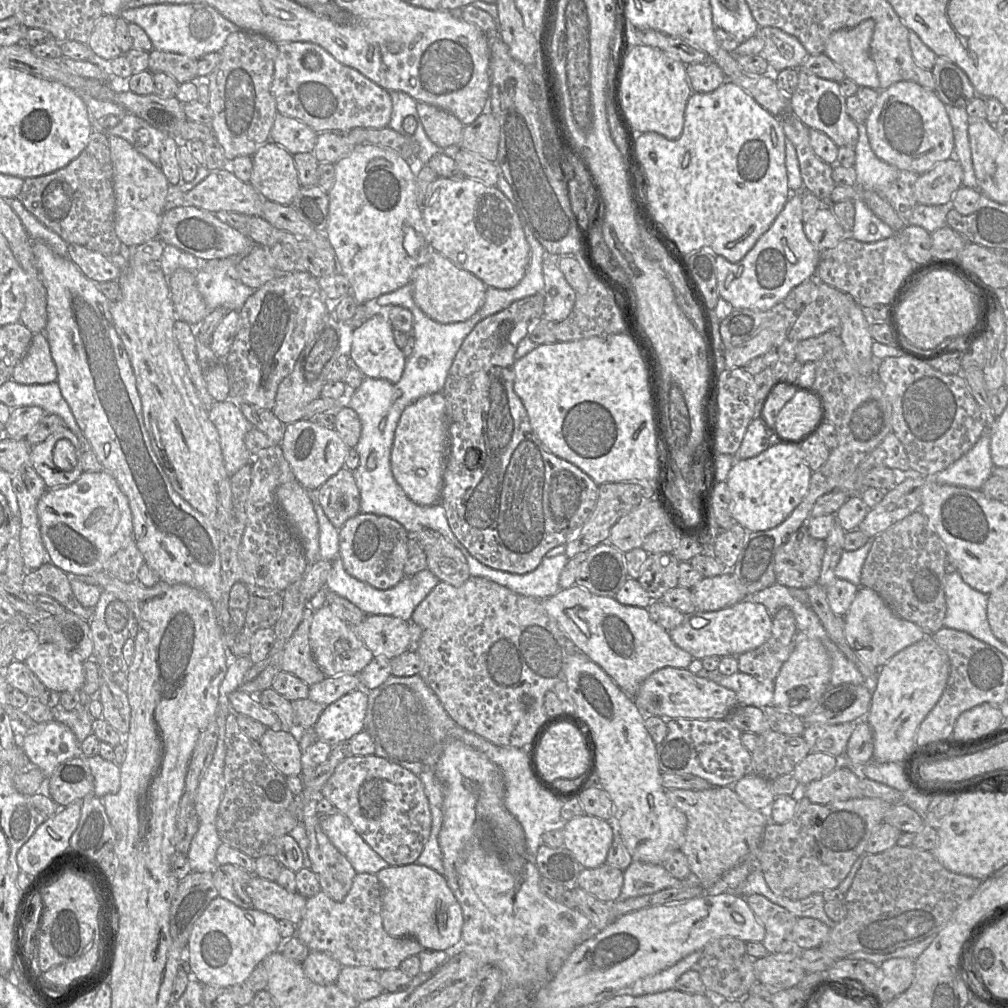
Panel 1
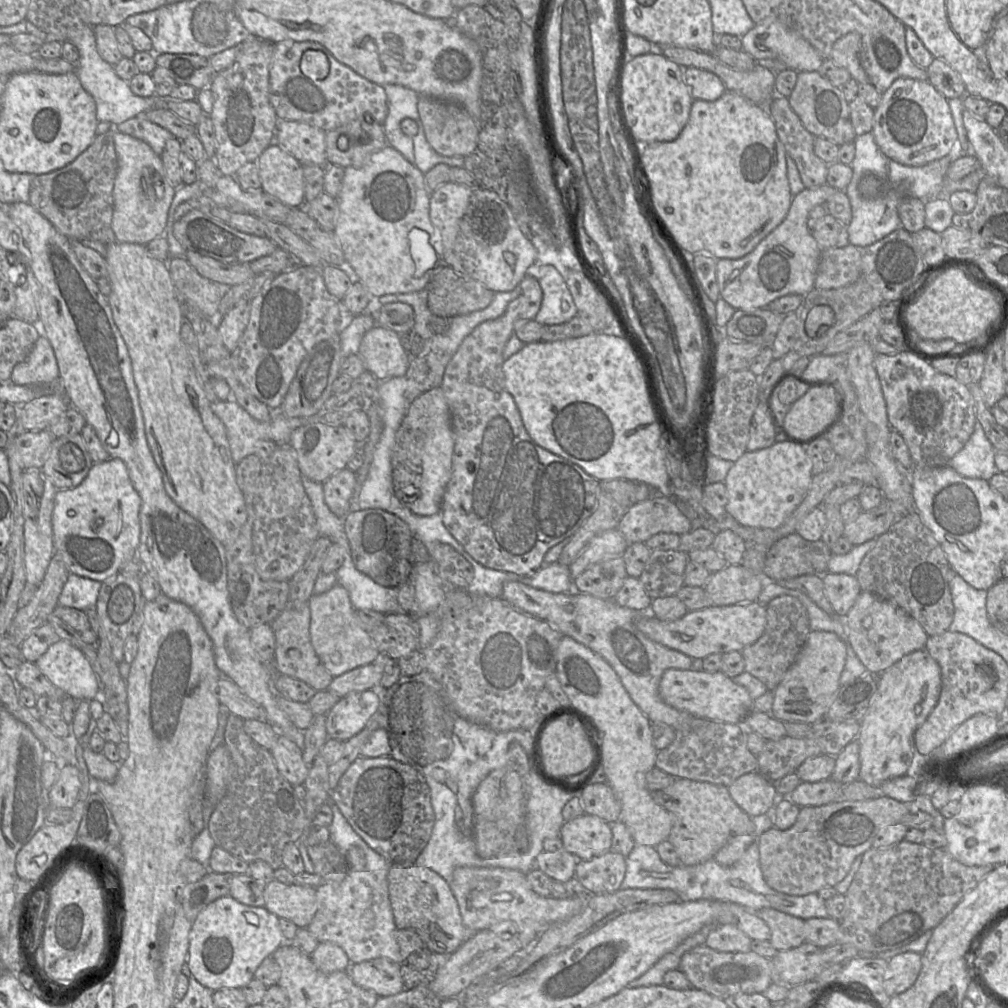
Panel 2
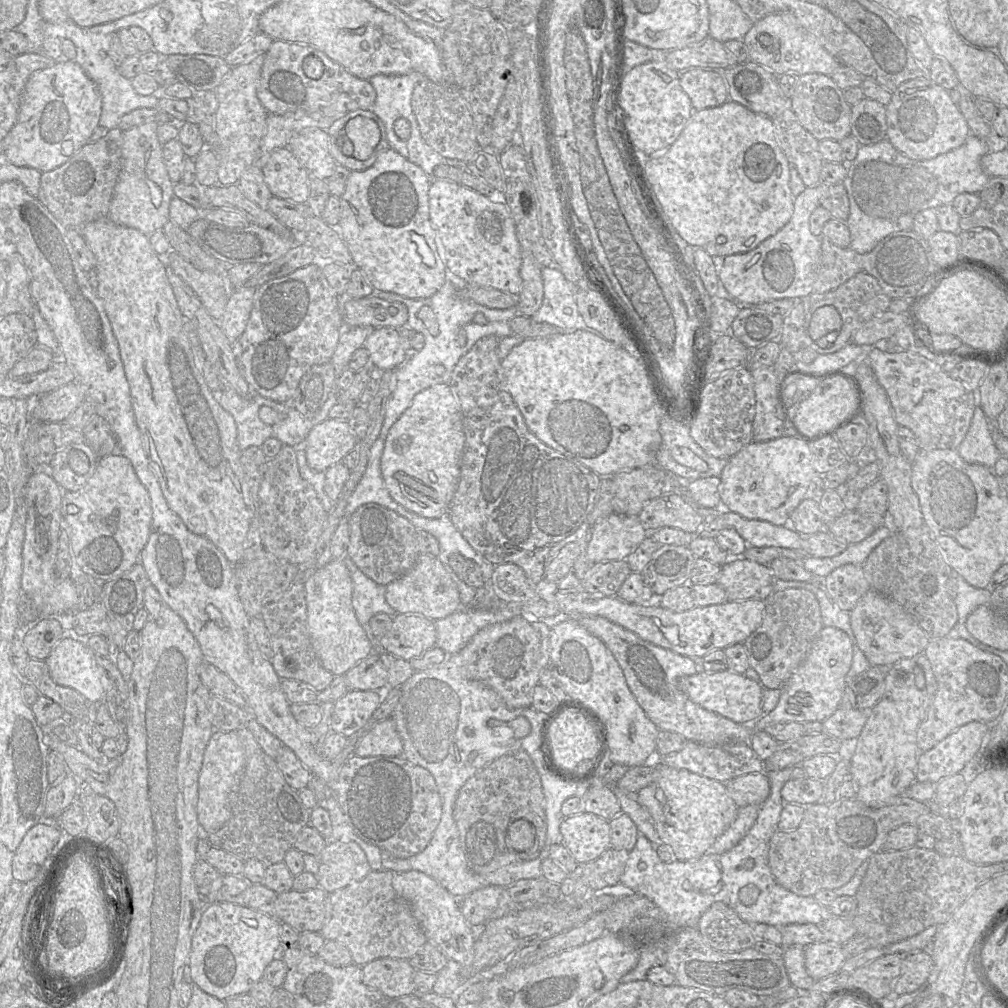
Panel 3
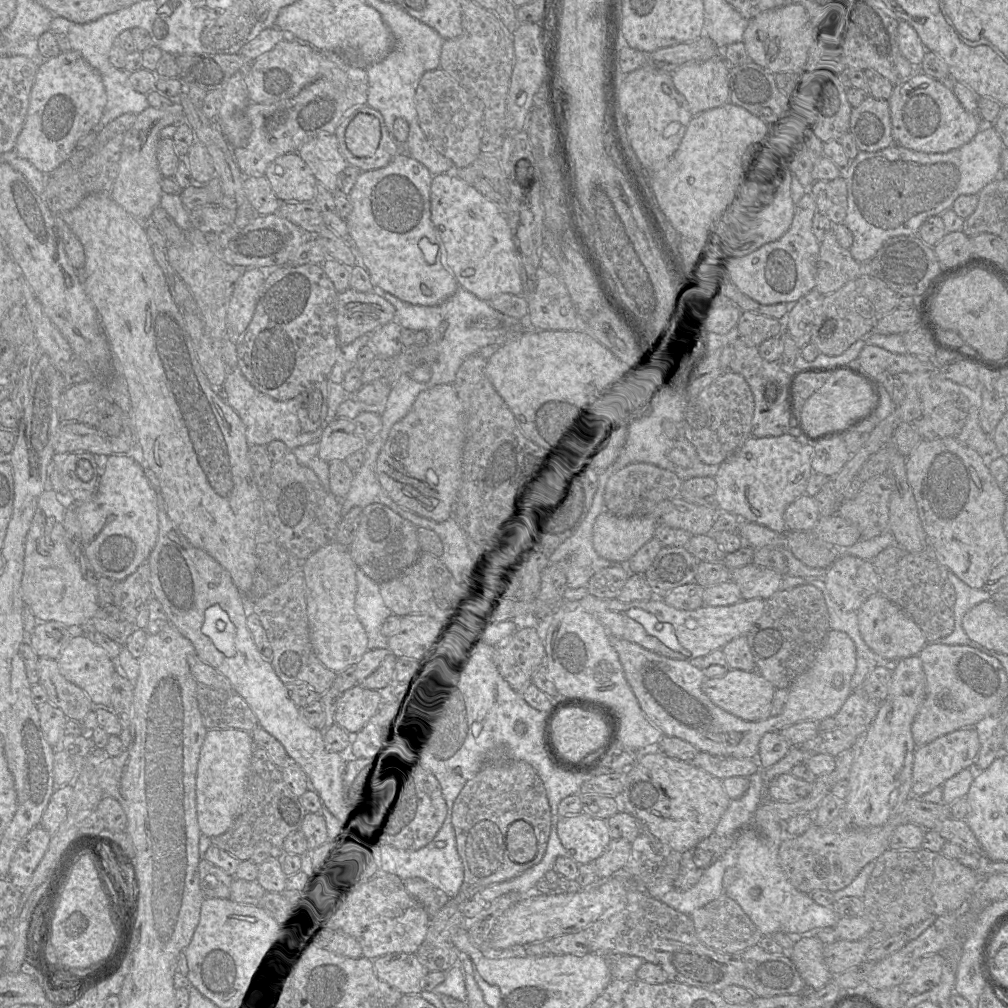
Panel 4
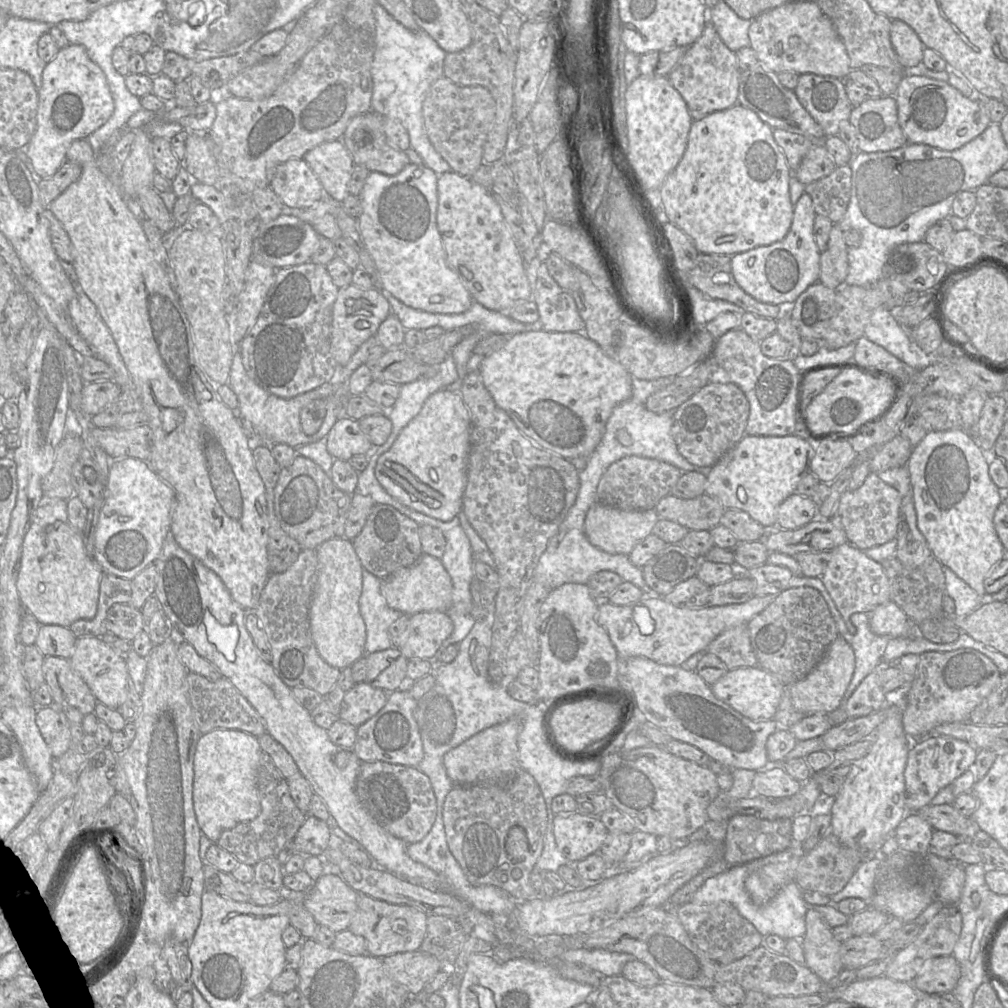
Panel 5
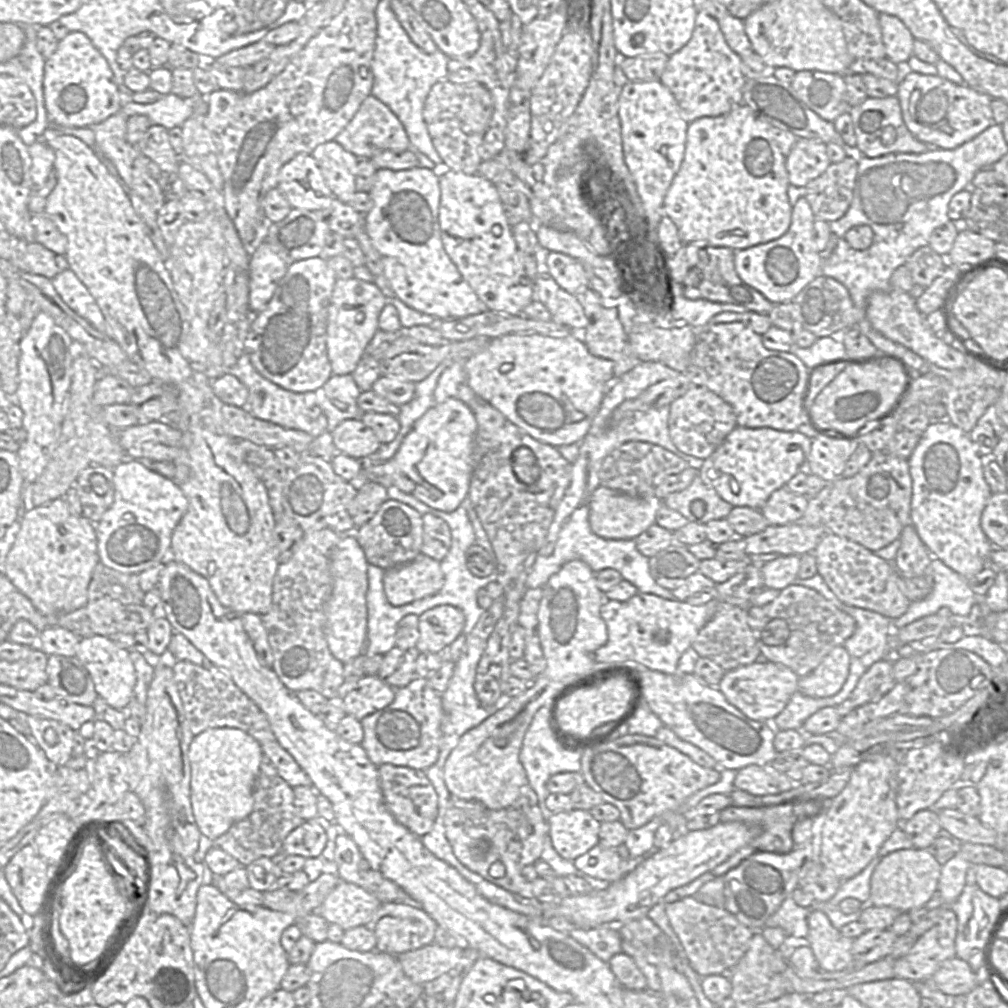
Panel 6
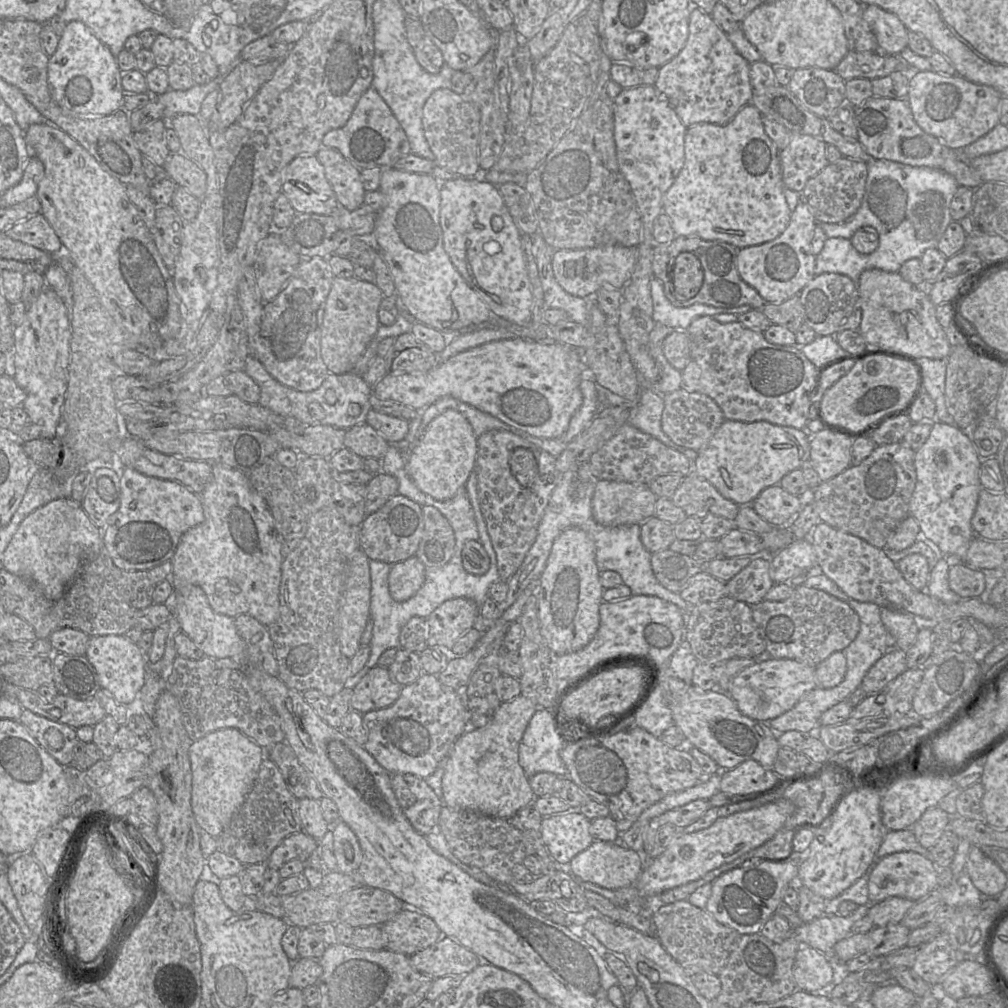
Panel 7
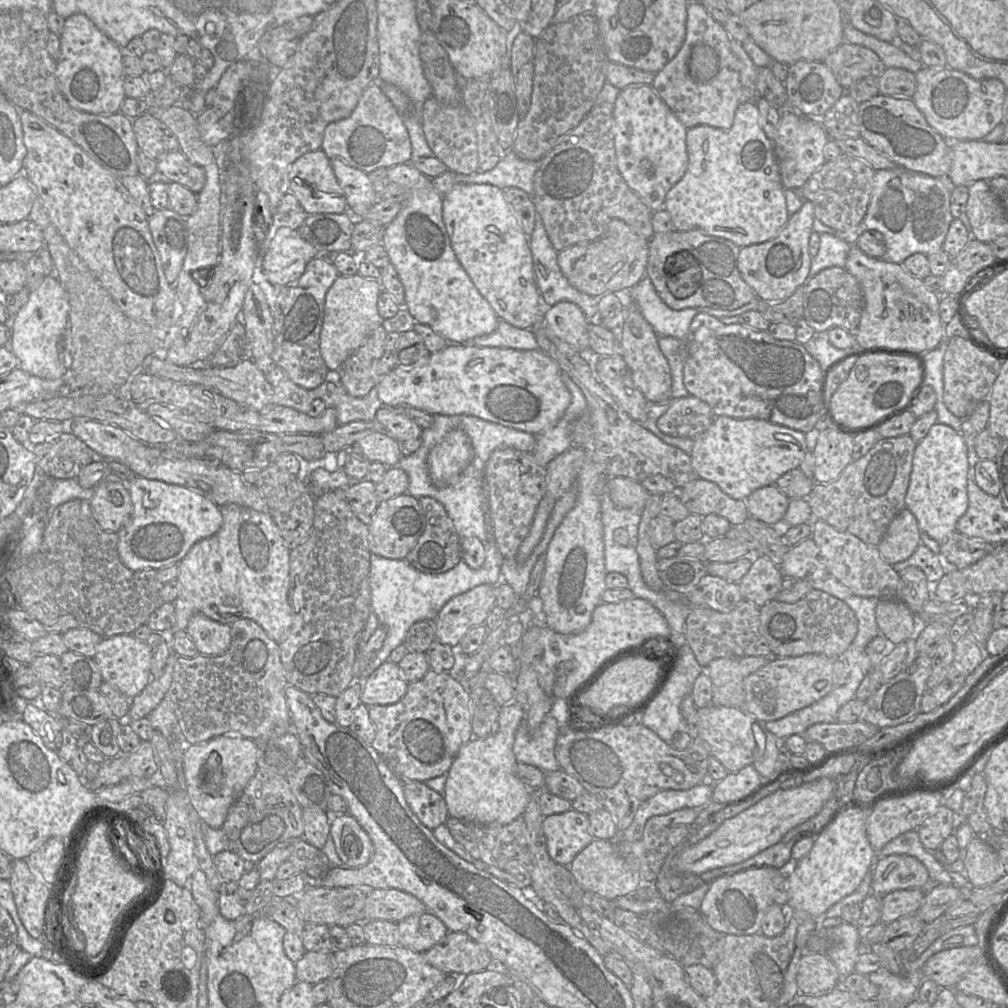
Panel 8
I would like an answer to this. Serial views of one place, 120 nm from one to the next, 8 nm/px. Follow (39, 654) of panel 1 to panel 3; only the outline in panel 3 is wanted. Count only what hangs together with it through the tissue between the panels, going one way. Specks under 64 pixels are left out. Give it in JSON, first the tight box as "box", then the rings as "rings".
{"box":[45,636,104,704],"rings":[[[64,636],[45,659],[51,678],[58,685],[80,693],[90,704],[104,702],[101,669],[86,641]]]}

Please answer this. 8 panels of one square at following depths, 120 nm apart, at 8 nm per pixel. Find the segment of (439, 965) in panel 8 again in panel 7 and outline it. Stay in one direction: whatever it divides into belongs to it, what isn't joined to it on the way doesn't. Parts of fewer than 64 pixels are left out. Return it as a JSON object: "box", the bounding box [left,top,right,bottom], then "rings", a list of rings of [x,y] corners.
{"box":[409,935,482,979],"rings":[[[443,935],[437,942],[413,954],[409,959],[414,969],[432,979],[464,976],[482,962],[475,953]]]}

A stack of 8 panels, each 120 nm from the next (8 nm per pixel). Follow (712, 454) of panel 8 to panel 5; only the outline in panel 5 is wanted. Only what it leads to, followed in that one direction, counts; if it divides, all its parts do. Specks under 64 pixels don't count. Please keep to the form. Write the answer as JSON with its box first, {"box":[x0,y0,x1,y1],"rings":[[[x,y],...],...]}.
{"box":[705,435,815,529],"rings":[[[744,435],[743,438],[729,449],[712,467],[707,475],[705,494],[717,498],[725,509],[742,510],[766,529],[776,527],[779,505],[791,494],[801,477],[809,471],[814,457],[815,443],[795,435],[760,436]]]}

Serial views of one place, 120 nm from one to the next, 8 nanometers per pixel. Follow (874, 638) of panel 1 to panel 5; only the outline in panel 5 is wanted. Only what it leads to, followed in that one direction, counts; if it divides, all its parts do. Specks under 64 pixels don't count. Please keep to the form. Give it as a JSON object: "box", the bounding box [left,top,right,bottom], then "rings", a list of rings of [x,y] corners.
{"box":[867,600,922,638],"rings":[[[891,600],[878,605],[867,614],[870,628],[877,635],[887,635],[892,638],[922,636],[918,634],[918,626]]]}

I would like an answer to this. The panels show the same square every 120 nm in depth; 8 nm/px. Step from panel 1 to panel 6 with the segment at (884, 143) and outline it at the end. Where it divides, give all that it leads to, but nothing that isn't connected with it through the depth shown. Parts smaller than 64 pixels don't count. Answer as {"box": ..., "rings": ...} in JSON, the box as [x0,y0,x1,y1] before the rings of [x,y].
{"box":[897,70,994,149],"rings":[[[906,70],[899,80],[897,97],[904,123],[912,135],[930,148],[955,149],[994,124],[992,97],[970,86],[959,85],[939,75]]]}

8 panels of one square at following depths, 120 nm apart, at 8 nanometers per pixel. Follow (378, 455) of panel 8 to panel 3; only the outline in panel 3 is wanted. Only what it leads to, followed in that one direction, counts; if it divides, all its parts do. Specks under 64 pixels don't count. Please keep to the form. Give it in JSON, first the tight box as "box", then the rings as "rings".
{"box":[300,419,358,472],"rings":[[[326,419],[312,428],[300,448],[304,449],[308,466],[313,471],[325,472],[341,463],[357,444],[358,439],[348,421]]]}

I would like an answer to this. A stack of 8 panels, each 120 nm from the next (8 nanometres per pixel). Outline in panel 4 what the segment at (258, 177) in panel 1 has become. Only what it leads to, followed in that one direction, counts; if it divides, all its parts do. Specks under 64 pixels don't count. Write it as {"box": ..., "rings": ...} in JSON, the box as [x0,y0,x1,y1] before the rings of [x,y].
{"box":[264,153,317,202],"rings":[[[288,153],[270,163],[264,176],[281,202],[311,202],[317,180],[298,153]]]}

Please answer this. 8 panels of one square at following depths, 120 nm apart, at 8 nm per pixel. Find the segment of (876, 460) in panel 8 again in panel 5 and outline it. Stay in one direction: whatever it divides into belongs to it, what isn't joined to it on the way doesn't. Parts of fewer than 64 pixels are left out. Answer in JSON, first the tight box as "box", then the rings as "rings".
{"box":[832,466,910,551],"rings":[[[907,466],[870,472],[861,487],[841,495],[832,521],[844,530],[849,543],[863,551],[883,545],[896,538],[901,502],[910,491]]]}

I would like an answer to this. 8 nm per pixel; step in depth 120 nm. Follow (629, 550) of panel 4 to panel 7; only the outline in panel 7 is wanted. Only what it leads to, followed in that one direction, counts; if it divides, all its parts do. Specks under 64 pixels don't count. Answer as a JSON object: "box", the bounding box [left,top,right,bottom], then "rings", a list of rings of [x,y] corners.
{"box":[591,480,657,527],"rings":[[[596,480],[591,503],[593,518],[607,527],[642,524],[655,516],[657,498],[648,484]]]}

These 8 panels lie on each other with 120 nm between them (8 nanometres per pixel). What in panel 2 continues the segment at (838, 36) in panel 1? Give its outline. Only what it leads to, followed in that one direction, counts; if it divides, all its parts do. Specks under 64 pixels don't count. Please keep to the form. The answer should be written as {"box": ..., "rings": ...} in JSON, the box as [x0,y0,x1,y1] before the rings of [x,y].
{"box":[831,32,869,83],"rings":[[[849,32],[839,38],[833,45],[831,59],[849,71],[858,83],[869,83],[869,77],[860,63],[861,36]]]}

